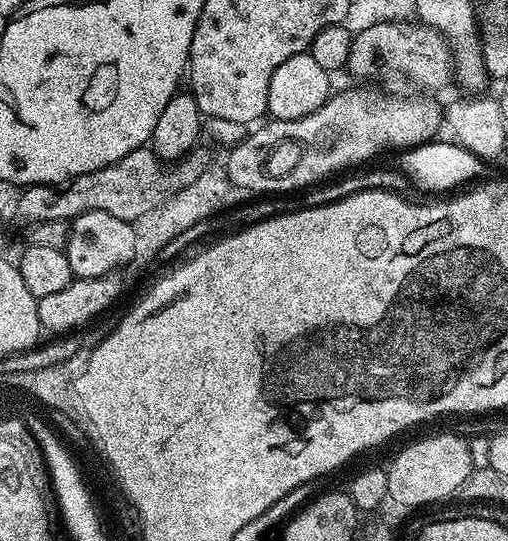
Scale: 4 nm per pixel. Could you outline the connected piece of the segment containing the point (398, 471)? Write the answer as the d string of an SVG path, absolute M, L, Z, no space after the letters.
M461 434L430 435L427 439L418 439L408 444L391 461L386 471L388 496L402 509L438 503L449 495L457 496L460 485L473 469L469 442Z

